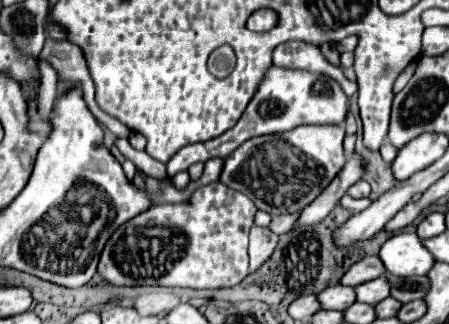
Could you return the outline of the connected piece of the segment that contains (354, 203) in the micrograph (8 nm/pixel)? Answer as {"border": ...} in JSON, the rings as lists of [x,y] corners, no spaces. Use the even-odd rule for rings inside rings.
{"border":[[[345,194],[345,196],[341,198],[341,202],[339,202],[339,204],[341,204],[343,208],[351,210],[351,212],[359,212],[359,210],[367,208],[371,202],[373,202],[371,198],[361,198],[361,200],[355,200],[355,198],[351,198],[349,194]]]}

